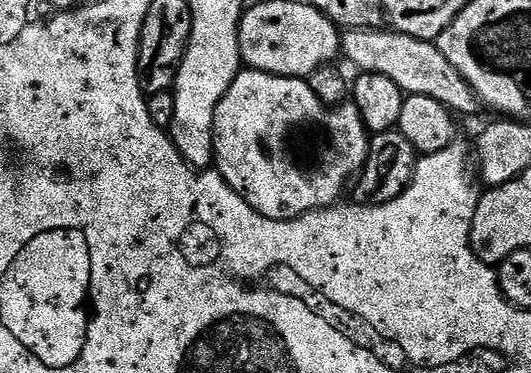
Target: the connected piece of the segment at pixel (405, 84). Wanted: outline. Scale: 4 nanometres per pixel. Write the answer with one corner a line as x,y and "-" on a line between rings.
386,27
348,29
342,33
340,53
343,58
347,57
355,65
355,70
363,73
375,73
376,75
388,75
388,79
392,79
392,83
396,83
396,87
400,87
403,93
407,95
428,95
446,106
455,115
474,113
477,109
480,109
480,102
474,93
474,88
467,83
464,75
460,75
460,71
456,71
456,67
452,67
452,63
448,63
448,59
444,59
444,55
433,41
412,39
412,35
395,33

